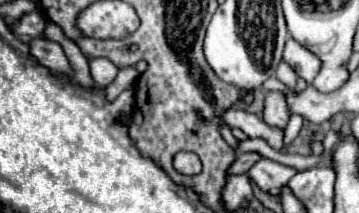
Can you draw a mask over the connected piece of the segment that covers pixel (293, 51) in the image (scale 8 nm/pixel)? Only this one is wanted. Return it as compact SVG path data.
M287 39L283 61L297 73L297 77L305 79L305 83L311 83L315 79L315 75L319 73L319 65L321 65L319 57L313 55L303 45L299 45L295 39Z

